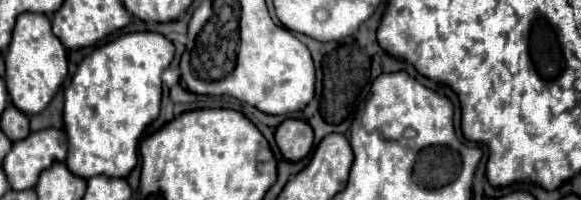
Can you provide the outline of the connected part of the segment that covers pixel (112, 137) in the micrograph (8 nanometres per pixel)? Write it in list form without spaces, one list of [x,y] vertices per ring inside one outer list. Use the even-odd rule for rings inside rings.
[[[135,31],[125,33],[97,47],[91,55],[87,55],[79,65],[71,79],[71,85],[65,89],[65,131],[69,137],[69,153],[65,165],[77,177],[89,179],[97,173],[105,173],[109,177],[127,177],[131,169],[137,165],[137,147],[147,129],[147,125],[157,119],[161,105],[161,75],[173,61],[175,47],[173,43],[153,31]]]

